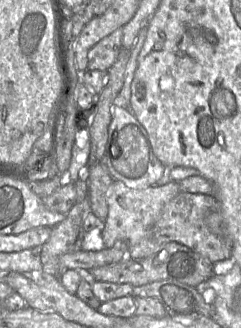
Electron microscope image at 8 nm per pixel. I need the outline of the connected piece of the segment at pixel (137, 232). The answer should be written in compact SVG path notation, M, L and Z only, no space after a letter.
M114 180L107 190L108 214L102 228L104 246L111 248L117 241L126 242L128 246L136 244L152 228L165 204L179 192L179 184L175 181L170 181L165 185L133 189L123 182Z

